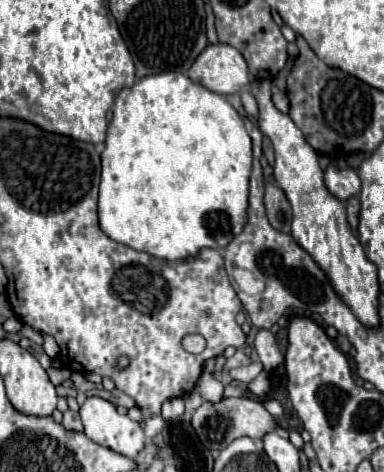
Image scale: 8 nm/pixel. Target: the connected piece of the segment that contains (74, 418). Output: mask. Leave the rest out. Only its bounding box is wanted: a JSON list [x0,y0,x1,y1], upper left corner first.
[63,410,83,432]

